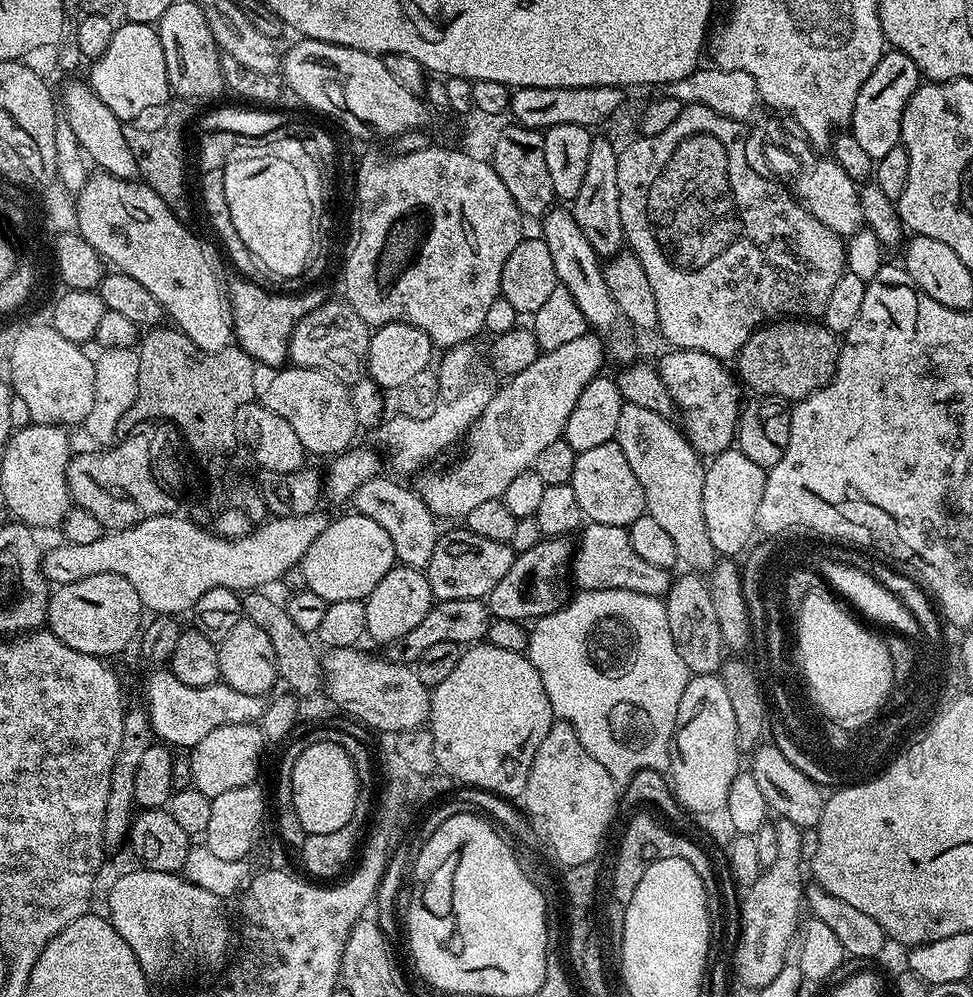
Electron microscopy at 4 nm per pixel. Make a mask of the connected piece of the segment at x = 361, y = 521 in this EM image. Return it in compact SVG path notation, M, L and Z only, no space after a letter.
M359 514L340 516L333 519L318 534L314 546L306 550L299 566L305 572L307 591L318 594L326 601L364 600L382 578L397 563L394 554L394 542L390 542L390 534L374 522L374 518L366 518Z

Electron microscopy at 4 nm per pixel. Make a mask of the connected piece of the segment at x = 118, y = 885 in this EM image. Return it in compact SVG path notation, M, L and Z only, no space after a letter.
M137 867L136 872L124 872L112 884L112 889L108 892L108 912L107 919L111 920L114 930L118 930L118 934L122 934L122 938L126 938L126 946L130 946L130 950L134 950L134 958L138 958L138 962L142 966L142 970L148 975L149 981L156 980L172 980L175 976L188 976L195 970L196 964L200 968L216 968L221 967L220 960L222 956L228 952L228 920L224 917L224 908L221 897L210 894L210 890L202 890L202 886L194 886L194 882L184 879L183 875L174 872L159 872L158 870L150 870L149 868Z

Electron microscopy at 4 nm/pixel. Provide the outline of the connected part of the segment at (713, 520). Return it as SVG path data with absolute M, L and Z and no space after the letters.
M736 446L711 457L705 467L702 514L706 514L706 530L710 530L710 542L714 542L714 550L721 557L739 557L739 552L743 553L753 543L752 535L758 532L756 515L758 502L762 502L765 475L765 469L760 468L758 462L750 462L750 458L746 458L746 454Z

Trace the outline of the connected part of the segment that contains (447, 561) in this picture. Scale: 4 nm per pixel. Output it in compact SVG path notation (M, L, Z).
M467 526L452 528L441 535L434 546L434 554L430 554L430 562L426 575L432 587L433 597L437 601L454 598L474 598L484 600L502 582L506 570L516 560L517 553L512 551L511 543L494 542L490 538L482 538L474 534Z

